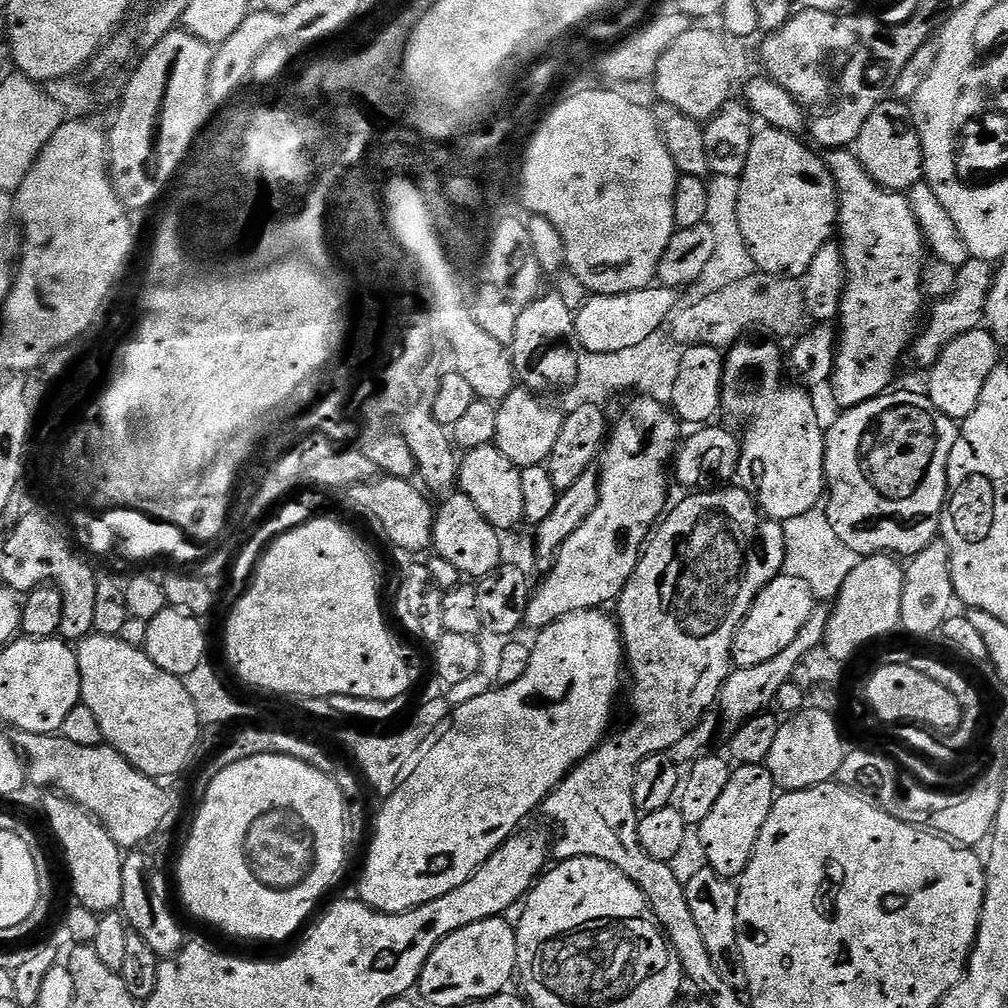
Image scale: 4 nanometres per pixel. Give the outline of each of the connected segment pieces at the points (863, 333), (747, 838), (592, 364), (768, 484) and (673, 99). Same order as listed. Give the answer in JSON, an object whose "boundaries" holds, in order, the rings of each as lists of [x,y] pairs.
{"boundaries":[[[[847,147],[833,148],[827,153],[826,163],[836,180],[836,190],[840,197],[838,243],[844,252],[845,278],[844,297],[838,317],[840,328],[838,327],[836,365],[832,367],[830,383],[839,407],[845,409],[858,406],[889,391],[893,387],[892,379],[896,376],[896,363],[903,356],[909,355],[926,312],[926,241],[914,218],[912,203],[908,201],[907,195],[892,192],[876,183],[860,165],[855,151]]],[[[764,764],[733,767],[730,782],[726,782],[726,790],[722,790],[714,810],[710,810],[710,815],[698,826],[702,847],[708,859],[707,867],[713,868],[718,875],[730,881],[735,881],[743,874],[754,854],[758,834],[762,834],[766,818],[770,818],[770,810],[777,795],[774,778]]],[[[656,333],[646,338],[641,345],[630,346],[627,350],[603,352],[602,354],[583,353],[579,360],[578,378],[572,390],[575,403],[582,405],[598,405],[605,407],[607,401],[618,391],[622,384],[626,388],[639,388],[647,399],[656,400],[659,404],[671,405],[674,394],[674,385],[678,380],[679,367],[683,349],[663,333]]],[[[745,338],[732,345],[727,349],[724,358],[724,377],[722,378],[722,394],[720,395],[720,407],[723,415],[733,416],[736,420],[744,423],[744,432],[740,436],[740,466],[738,469],[738,480],[746,491],[752,495],[752,499],[756,501],[756,507],[769,520],[779,520],[781,522],[790,518],[798,518],[798,514],[806,514],[813,511],[817,507],[816,504],[825,499],[826,481],[824,479],[824,437],[826,430],[818,424],[818,415],[814,412],[814,402],[812,401],[812,393],[807,387],[801,386],[799,383],[791,382],[787,384],[784,381],[784,372],[786,376],[786,356],[776,344],[771,344],[768,340],[752,340],[753,338]]],[[[694,26],[679,36],[666,54],[662,54],[654,77],[656,92],[663,103],[701,122],[711,120],[712,115],[733,95],[732,75],[736,72],[732,65],[732,52],[728,49],[729,41],[719,31],[711,32],[708,28],[711,27]]]]}

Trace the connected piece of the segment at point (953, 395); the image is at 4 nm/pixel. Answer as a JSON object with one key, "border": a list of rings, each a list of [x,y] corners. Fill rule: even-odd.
{"border":[[[983,327],[962,334],[962,338],[944,347],[938,362],[927,373],[928,388],[926,387],[926,395],[934,402],[934,406],[938,406],[938,410],[942,410],[942,414],[954,421],[963,422],[972,413],[974,406],[978,406],[978,394],[982,394],[986,378],[990,378],[998,363],[996,347],[996,337]]]}

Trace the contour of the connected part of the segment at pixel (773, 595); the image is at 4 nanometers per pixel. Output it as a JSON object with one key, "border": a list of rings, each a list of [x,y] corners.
{"border":[[[783,574],[774,577],[760,591],[754,606],[750,606],[742,626],[738,626],[732,643],[733,665],[738,668],[762,666],[762,662],[770,662],[774,654],[782,654],[782,650],[786,650],[786,646],[790,646],[790,642],[798,638],[798,630],[806,626],[806,618],[810,618],[817,606],[816,597],[810,586],[802,582],[802,578],[790,578]]]}

